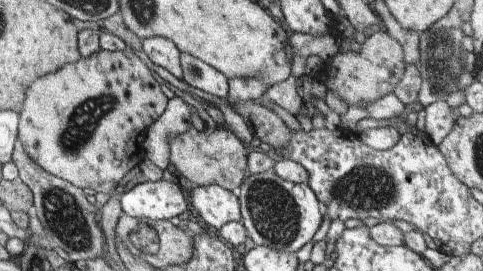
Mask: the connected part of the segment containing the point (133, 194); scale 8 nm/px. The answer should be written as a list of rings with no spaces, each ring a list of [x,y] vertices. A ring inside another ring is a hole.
[[[171,180],[147,181],[135,185],[120,198],[123,212],[130,217],[149,220],[170,220],[187,210],[183,189]]]

